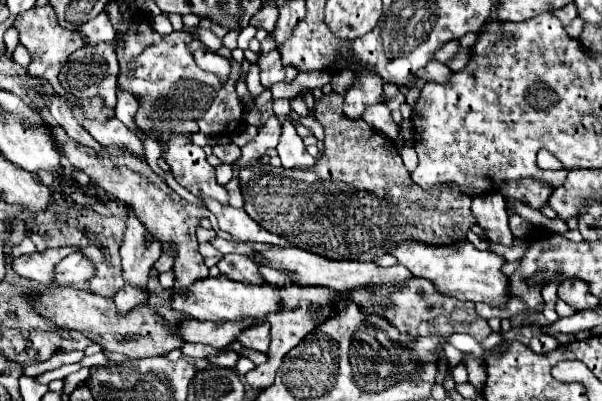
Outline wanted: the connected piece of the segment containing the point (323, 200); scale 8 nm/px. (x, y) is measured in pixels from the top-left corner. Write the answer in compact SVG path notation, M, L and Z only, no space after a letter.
M331 92L331 94L323 94L321 100L317 102L315 106L315 120L323 126L325 130L325 152L323 156L319 158L319 164L311 166L311 168L273 168L269 164L261 164L257 162L255 166L249 166L249 168L243 168L239 172L239 182L241 182L241 190L243 190L243 198L245 198L245 212L255 220L259 222L263 228L271 230L273 234L279 234L279 236L285 236L287 240L291 240L295 246L299 246L301 250L307 250L307 252L313 252L313 254L319 254L319 256L325 256L325 258L331 258L331 260L359 260L359 262L371 262L371 260L377 260L381 258L383 254L389 252L391 246L395 244L401 244L401 242L423 242L423 244L435 244L435 246L449 246L449 244L455 244L455 242L463 242L467 240L467 232L473 224L477 224L473 212L471 212L471 198L459 190L449 190L449 192L423 192L421 188L415 188L415 184L411 184L411 178L409 178L409 172L407 168L403 166L401 162L401 156L393 144L393 140L389 140L387 136L375 132L365 120L347 120L347 116L343 116L343 110L341 110L341 104L343 104L343 96L337 94L337 92Z

